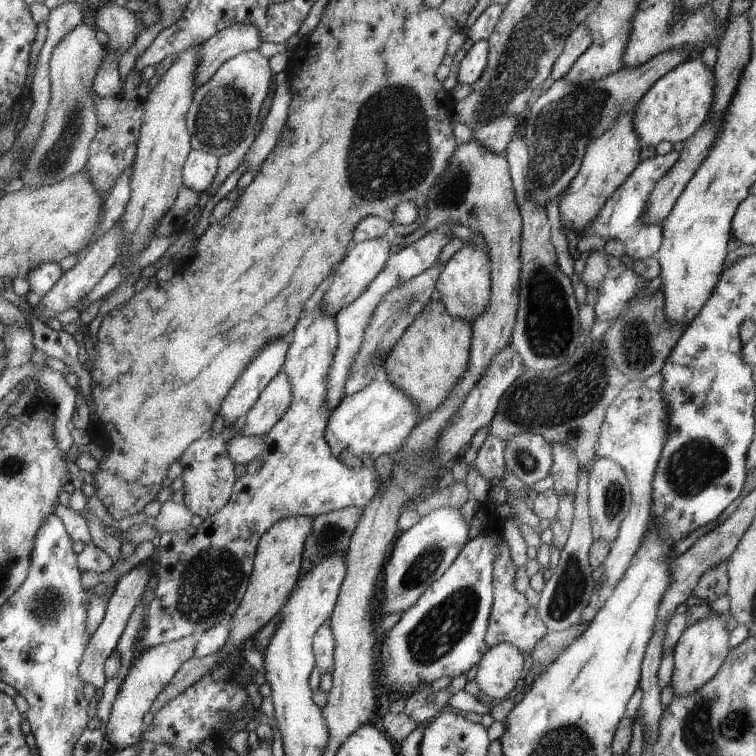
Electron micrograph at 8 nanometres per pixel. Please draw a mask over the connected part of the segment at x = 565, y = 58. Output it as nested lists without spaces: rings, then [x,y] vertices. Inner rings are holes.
[[[582,23],[570,34],[565,42],[564,52],[557,58],[556,64],[553,65],[552,78],[554,80],[564,79],[564,76],[568,74],[568,70],[572,68],[574,62],[592,46],[592,42],[594,42],[592,32],[588,30],[586,24]]]

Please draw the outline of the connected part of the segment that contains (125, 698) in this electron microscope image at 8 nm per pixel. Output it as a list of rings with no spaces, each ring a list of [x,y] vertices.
[[[197,636],[181,638],[177,641],[155,646],[153,649],[142,653],[142,656],[132,660],[129,674],[119,687],[116,700],[110,710],[110,718],[104,726],[104,734],[108,737],[114,750],[124,750],[136,745],[144,737],[146,728],[142,719],[146,713],[151,712],[151,706],[158,694],[172,680],[172,677],[184,662],[194,655],[197,648]]]

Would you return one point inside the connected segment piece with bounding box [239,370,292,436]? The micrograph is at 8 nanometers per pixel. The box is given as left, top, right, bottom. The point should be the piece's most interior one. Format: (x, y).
(275, 400)

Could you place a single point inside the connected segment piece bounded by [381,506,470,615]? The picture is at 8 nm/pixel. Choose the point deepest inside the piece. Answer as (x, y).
(421, 555)

